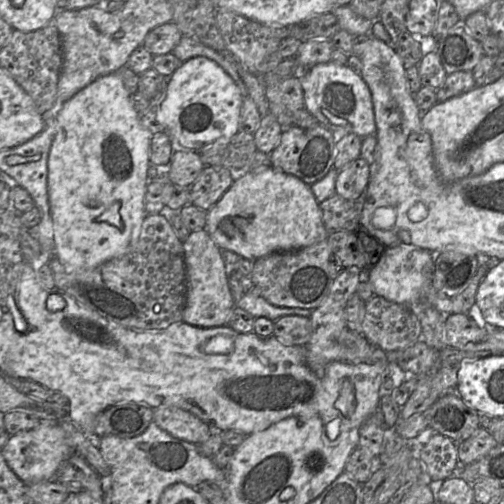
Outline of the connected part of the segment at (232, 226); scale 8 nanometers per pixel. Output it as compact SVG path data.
M272 166L237 173L229 189L207 211L204 230L221 250L232 251L251 261L276 252L295 251L312 246L327 239L329 234L323 225L322 212L310 185Z

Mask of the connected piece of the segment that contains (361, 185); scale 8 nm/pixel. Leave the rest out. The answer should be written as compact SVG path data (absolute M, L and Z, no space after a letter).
M362 157L339 170L336 178L336 194L345 200L355 200L365 194L370 179L370 165Z

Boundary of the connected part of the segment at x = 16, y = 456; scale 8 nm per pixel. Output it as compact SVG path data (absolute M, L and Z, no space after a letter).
M41 420L36 428L11 435L1 453L7 465L19 479L25 484L32 484L54 479L62 463L74 451L69 446L60 423L52 420Z

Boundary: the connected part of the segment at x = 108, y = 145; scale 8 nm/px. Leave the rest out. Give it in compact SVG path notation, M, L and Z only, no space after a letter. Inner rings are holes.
M116 73L100 76L77 92L61 105L56 115L56 135L48 156L48 197L54 232L54 256L67 271L85 271L95 269L102 264L128 253L139 240L142 223L148 215L144 208L147 191L147 171L150 165L151 139L153 134L143 126L141 119L130 100L122 78Z

